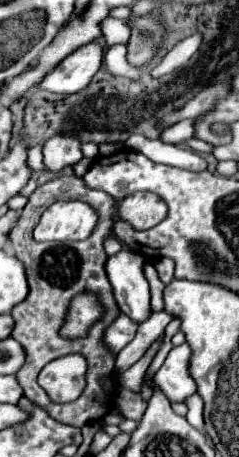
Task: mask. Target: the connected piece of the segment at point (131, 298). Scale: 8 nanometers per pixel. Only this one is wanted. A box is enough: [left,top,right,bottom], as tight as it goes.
[106,249,152,323]

